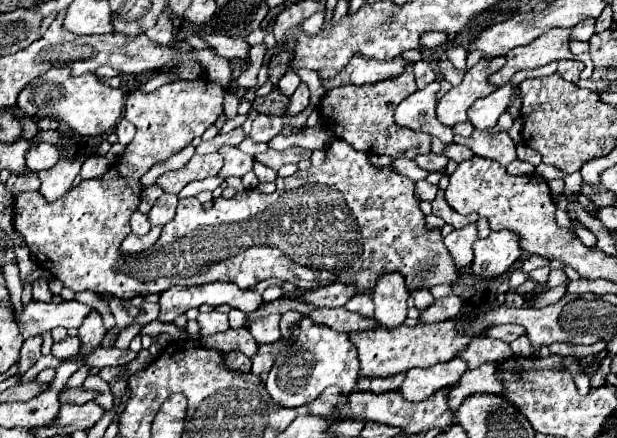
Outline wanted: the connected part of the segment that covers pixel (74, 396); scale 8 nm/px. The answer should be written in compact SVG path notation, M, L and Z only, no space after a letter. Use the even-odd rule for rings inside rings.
M72 388L72 390L62 390L60 392L60 402L72 402L72 404L84 404L94 398L94 392L84 392L82 388Z

